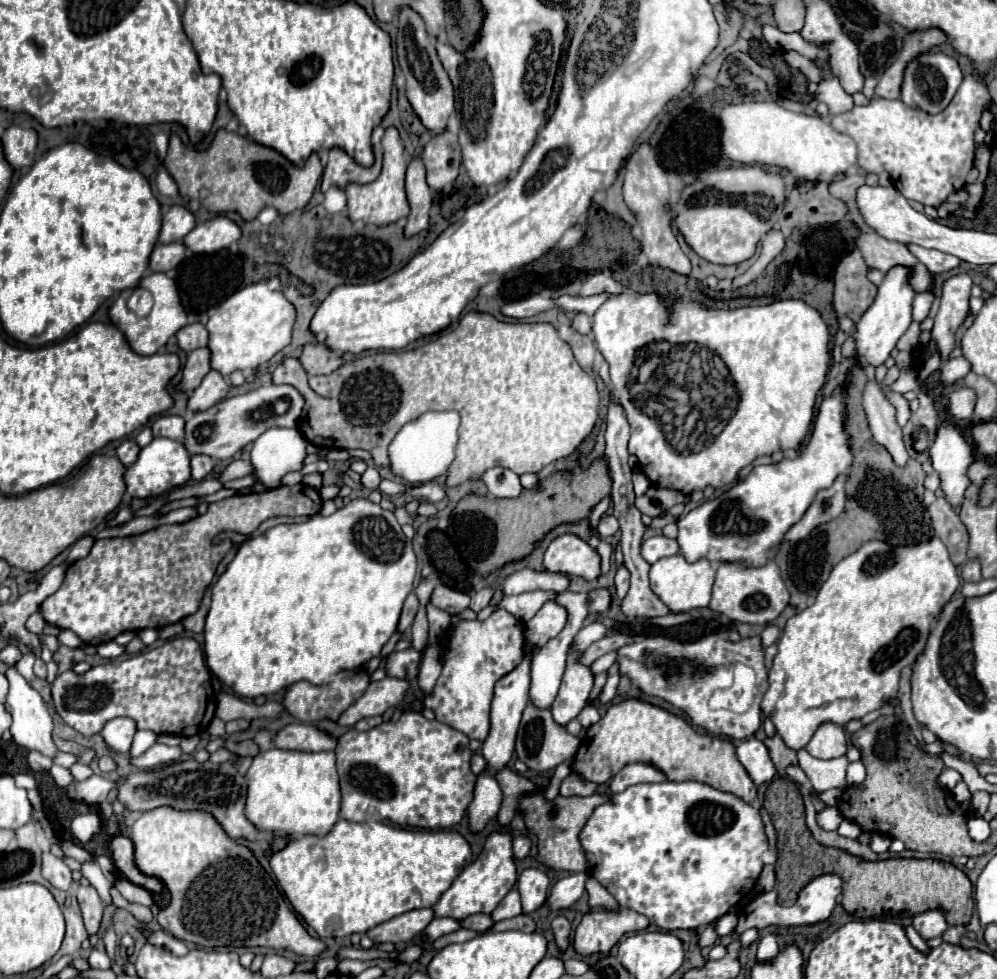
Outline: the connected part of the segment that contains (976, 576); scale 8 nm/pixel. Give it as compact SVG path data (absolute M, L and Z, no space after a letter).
M969 560L961 570L963 582L979 582L981 580L981 564L977 560Z

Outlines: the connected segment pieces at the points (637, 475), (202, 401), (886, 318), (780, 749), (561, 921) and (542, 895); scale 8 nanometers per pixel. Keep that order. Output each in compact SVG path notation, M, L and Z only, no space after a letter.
M635 470L633 472L633 486L635 486L635 494L637 496L643 496L647 490L649 490L649 480L647 480L647 476L643 474L643 472L639 472L639 470Z
M211 370L199 388L193 390L191 398L189 398L189 410L191 412L201 412L201 410L207 410L211 408L215 402L223 400L229 392L231 384L229 384L229 378L225 378L221 372L217 370Z
M893 266L887 274L885 280L879 284L875 302L869 306L869 310L861 316L861 320L857 322L857 330L855 330L855 340L857 340L857 356L859 356L859 364L873 364L879 366L889 358L889 352L895 348L897 340L905 334L905 330L911 324L911 304L913 304L913 296L915 290L909 284L909 276L911 276L911 268L907 266Z
M781 736L765 738L763 742L765 742L765 746L769 748L771 760L775 762L777 768L787 768L787 766L791 766L791 764L797 764L797 754L795 754L795 750L787 748L785 742L781 740Z
M557 916L553 922L551 922L551 930L555 934L555 942L557 942L557 948L559 952L565 952L567 946L569 946L569 934L571 934L571 924L565 916Z
M529 868L521 872L517 880L517 888L521 894L521 902L523 902L523 914L531 914L539 910L541 906L545 906L549 878L541 870Z

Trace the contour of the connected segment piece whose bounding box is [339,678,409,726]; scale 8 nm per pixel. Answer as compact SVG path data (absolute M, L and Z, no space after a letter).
M383 678L379 682L371 682L367 692L349 710L345 710L341 714L339 724L341 726L353 726L361 718L383 714L387 708L399 706L403 702L407 690L409 690L407 680Z

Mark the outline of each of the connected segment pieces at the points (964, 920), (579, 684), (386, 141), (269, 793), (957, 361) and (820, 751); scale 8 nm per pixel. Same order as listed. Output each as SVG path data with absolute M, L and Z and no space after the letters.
M777 776L771 780L771 784L767 786L765 792L765 800L763 800L765 810L769 812L775 832L777 832L777 850L779 850L779 858L775 864L775 888L779 892L779 904L783 906L791 906L795 902L795 896L799 894L799 890L803 888L803 884L807 884L809 880L813 880L815 876L821 874L837 874L843 880L843 908L853 914L855 918L887 918L887 916L895 916L895 918L913 918L919 912L925 910L941 910L947 918L947 922L951 926L967 926L971 920L971 912L973 912L973 886L969 882L969 878L965 876L963 870L959 870L957 866L953 866L951 862L943 862L943 860L917 860L917 858L887 858L887 860L875 860L875 862L867 862L861 860L857 856L851 856L843 850L837 848L829 848L819 844L809 828L805 826L805 808L803 808L803 798L801 792L797 788L797 784L791 778L785 776Z
M573 644L567 654L567 668L563 676L563 684L559 688L559 694L551 706L553 718L557 724L565 726L569 720L577 718L577 714L583 710L583 706L589 700L589 692L593 688L593 672L591 666L581 664L579 658L583 652L575 650Z
M387 128L383 134L383 170L377 180L369 184L347 184L347 214L353 222L361 220L365 224L375 224L375 226L387 226L397 222L403 216L409 216L409 204L405 198L405 170L407 170L407 160L403 156L403 144L399 140L397 128Z
M271 748L253 758L247 770L247 818L259 830L287 834L327 834L339 820L341 792L335 770L335 752L293 752Z
M963 356L959 358L953 358L953 360L947 360L941 368L939 368L939 374L941 374L941 382L943 386L953 386L957 380L965 378L969 374L969 364Z
M825 722L817 728L805 750L821 760L829 760L835 756L843 756L847 752L847 736L843 732L843 726Z

